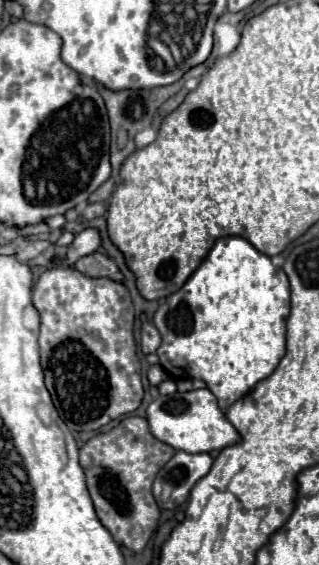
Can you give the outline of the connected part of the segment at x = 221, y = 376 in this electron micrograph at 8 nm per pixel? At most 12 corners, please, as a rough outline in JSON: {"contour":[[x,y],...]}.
{"contour":[[222,237],[154,315],[226,411],[286,353],[290,285]]}

